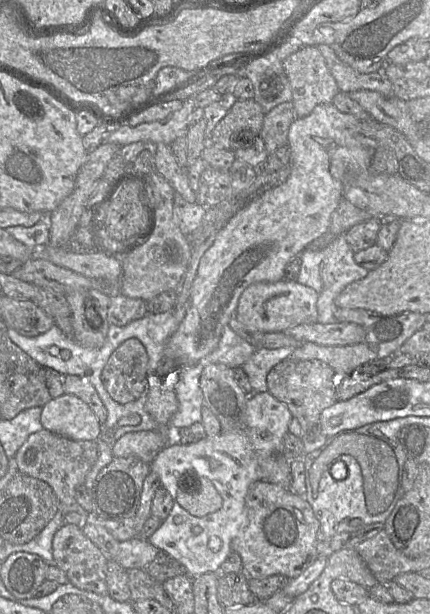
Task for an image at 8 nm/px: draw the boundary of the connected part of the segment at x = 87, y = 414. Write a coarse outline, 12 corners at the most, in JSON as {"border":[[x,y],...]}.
{"border":[[79,397],[52,398],[43,428],[72,440],[96,441],[101,424]]}

